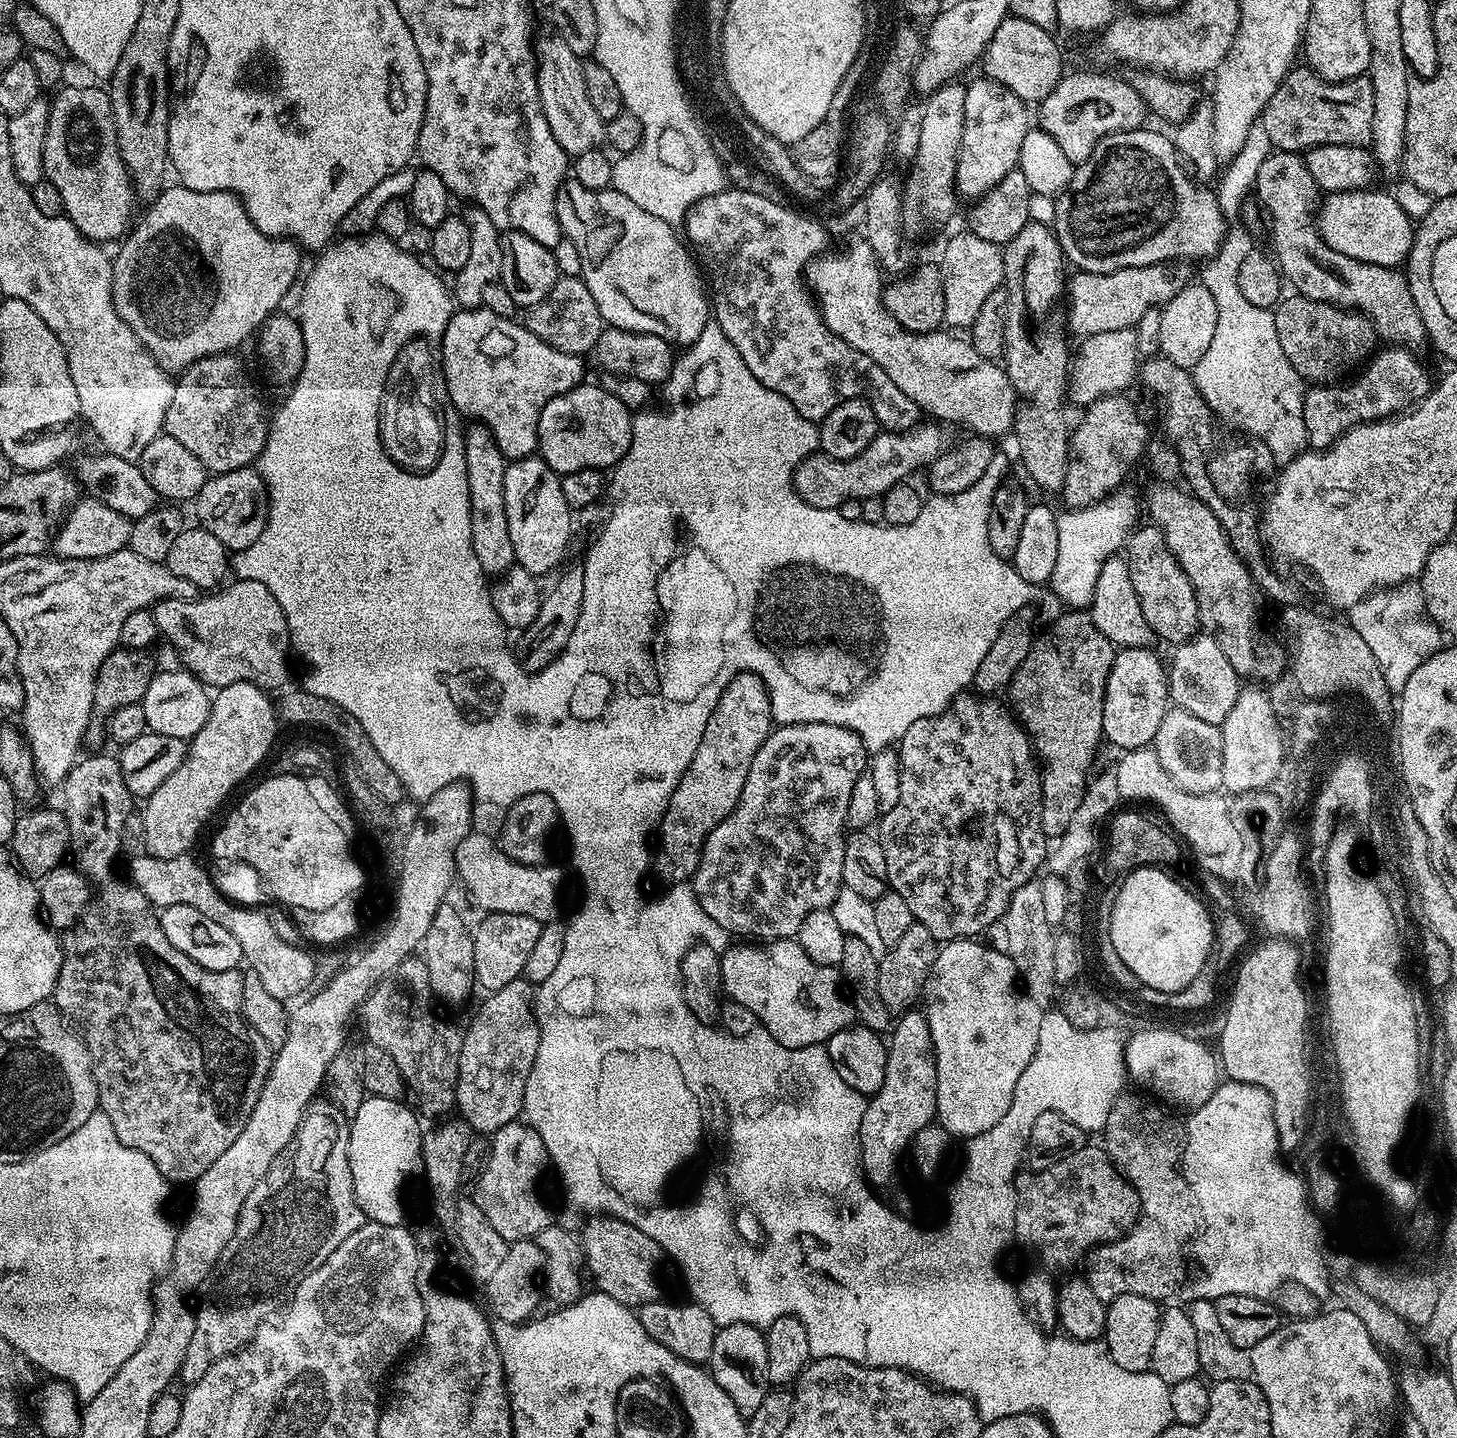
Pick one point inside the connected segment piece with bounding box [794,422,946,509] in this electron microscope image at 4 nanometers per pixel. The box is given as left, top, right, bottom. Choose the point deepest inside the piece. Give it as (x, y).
(823, 482)

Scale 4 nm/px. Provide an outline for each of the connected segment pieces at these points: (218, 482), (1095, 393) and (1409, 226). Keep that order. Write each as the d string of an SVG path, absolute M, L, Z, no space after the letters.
M255 467L239 468L213 475L202 486L194 501L199 527L205 528L229 553L244 552L254 542L268 521L268 487Z
M1110 330L1093 336L1083 337L1080 353L1075 353L1074 363L1070 368L1071 403L1087 406L1095 400L1101 400L1109 394L1120 394L1128 388L1138 376L1138 355L1135 346L1135 331Z
M1372 191L1334 192L1325 195L1319 201L1318 211L1314 216L1315 226L1326 246L1330 246L1330 250L1338 250L1338 254L1346 254L1346 258L1354 258L1358 262L1399 269L1407 261L1412 249L1414 221L1408 216L1405 205L1401 201L1399 204L1390 193Z

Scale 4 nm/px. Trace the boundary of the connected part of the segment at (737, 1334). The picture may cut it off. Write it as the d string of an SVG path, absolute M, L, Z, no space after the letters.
M727 1324L717 1329L708 1369L718 1386L730 1396L744 1417L758 1410L759 1403L769 1392L768 1371L766 1370L766 1344L764 1332L749 1324Z

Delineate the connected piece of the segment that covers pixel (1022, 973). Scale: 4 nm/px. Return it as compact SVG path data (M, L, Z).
M1029 882L1014 890L1012 901L1004 911L1002 921L1004 940L1008 957L1012 959L1019 979L1022 981L1023 991L1042 1010L1053 1007L1052 1000L1057 999L1054 966L1054 928L1046 920L1045 906L1042 903L1042 886L1040 882Z

